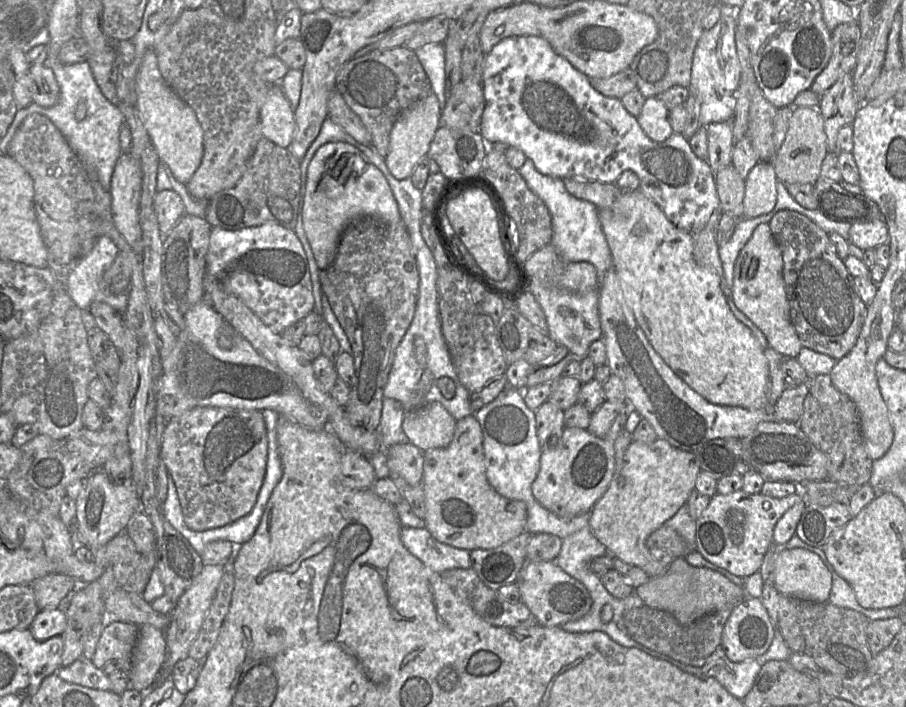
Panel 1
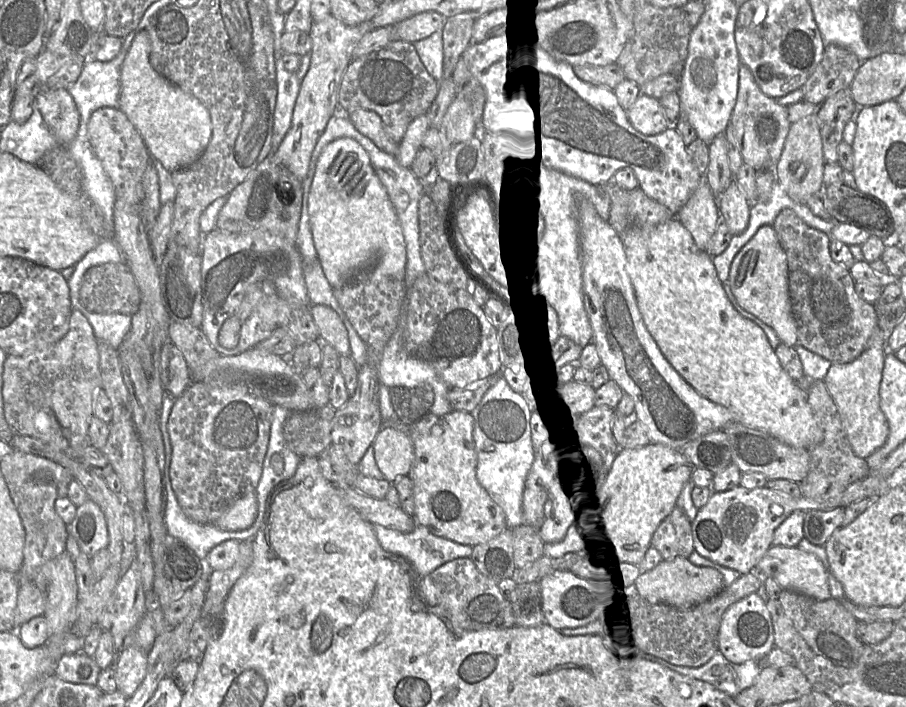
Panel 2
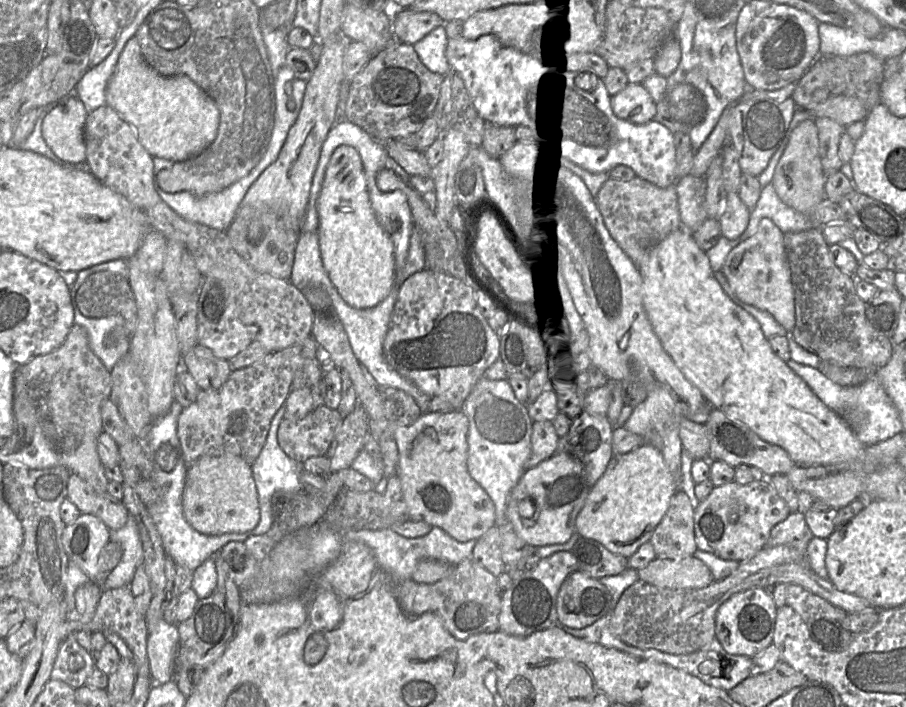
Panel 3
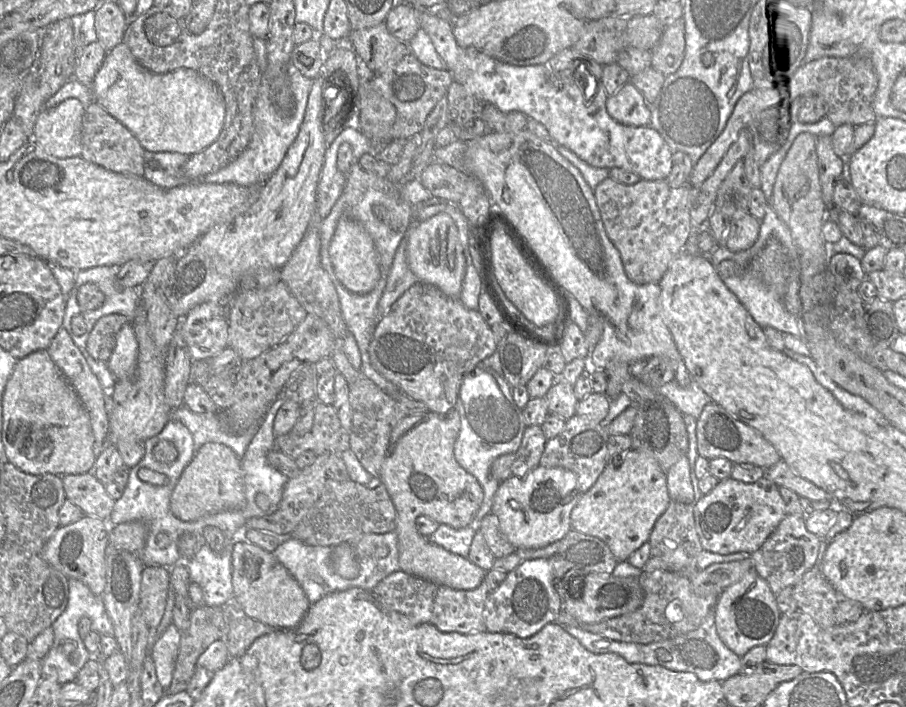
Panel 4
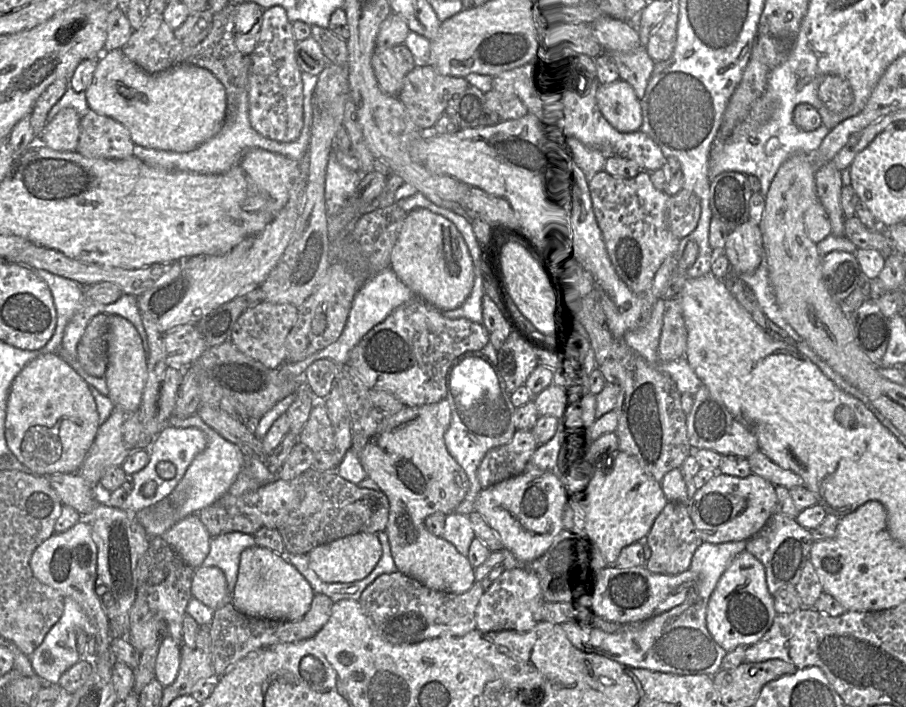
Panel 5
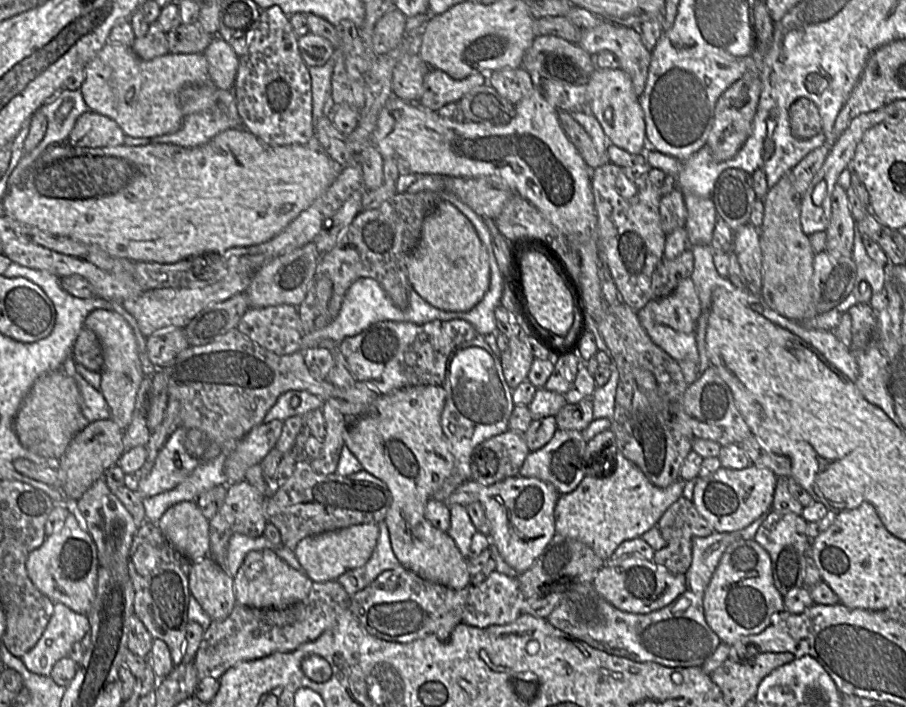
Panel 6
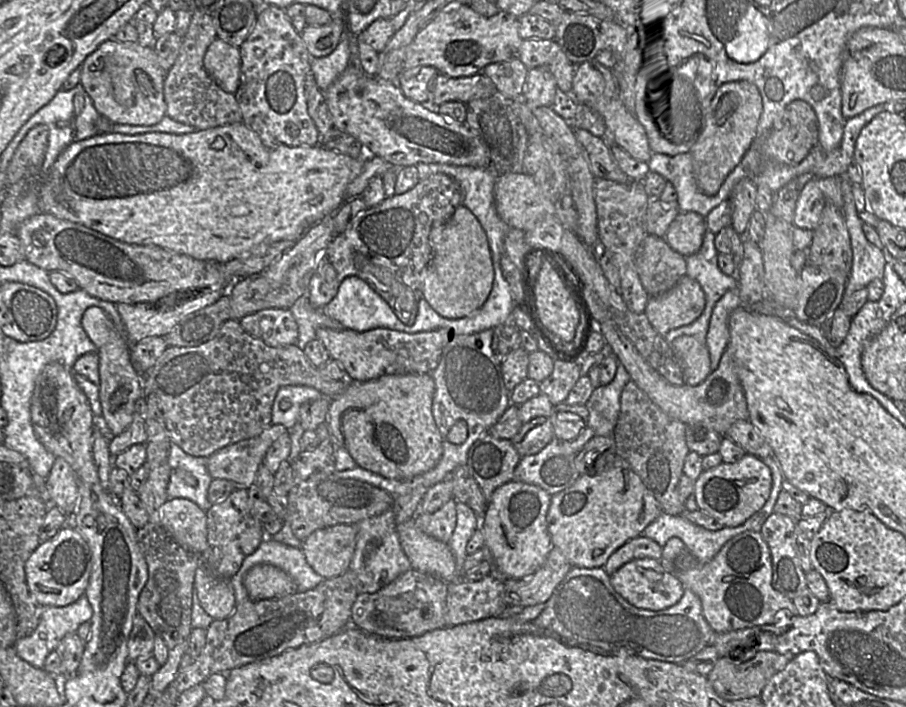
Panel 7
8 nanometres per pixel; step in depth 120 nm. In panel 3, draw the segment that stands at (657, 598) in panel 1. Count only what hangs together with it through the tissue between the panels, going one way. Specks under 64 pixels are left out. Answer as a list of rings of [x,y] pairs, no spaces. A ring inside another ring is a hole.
[[[693,556],[655,558],[637,573],[638,581],[667,589],[700,589],[714,581],[708,566]]]

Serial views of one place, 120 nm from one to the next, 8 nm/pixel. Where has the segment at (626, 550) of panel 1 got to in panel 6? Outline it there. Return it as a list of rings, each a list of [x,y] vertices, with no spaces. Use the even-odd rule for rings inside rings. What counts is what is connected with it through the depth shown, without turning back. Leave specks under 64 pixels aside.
[[[619,451],[607,461],[607,467],[596,476],[584,476],[574,491],[559,495],[554,509],[556,535],[586,544],[604,561],[621,543],[639,538],[656,526],[664,512],[682,497],[687,482],[678,479],[668,487],[656,487]]]

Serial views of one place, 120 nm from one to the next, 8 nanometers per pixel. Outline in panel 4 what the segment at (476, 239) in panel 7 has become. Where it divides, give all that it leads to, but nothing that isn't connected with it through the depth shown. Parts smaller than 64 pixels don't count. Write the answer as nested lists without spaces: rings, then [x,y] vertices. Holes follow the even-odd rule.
[[[438,213],[426,220],[411,223],[406,238],[406,262],[421,282],[435,285],[448,296],[459,297],[465,276],[466,259],[458,229],[447,213]]]

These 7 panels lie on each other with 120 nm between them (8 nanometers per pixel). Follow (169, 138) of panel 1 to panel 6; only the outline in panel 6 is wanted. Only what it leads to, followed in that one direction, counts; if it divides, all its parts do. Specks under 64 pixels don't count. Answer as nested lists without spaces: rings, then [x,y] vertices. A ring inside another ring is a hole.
[[[108,41],[84,67],[80,89],[91,111],[114,120],[127,136],[148,138],[178,131],[184,118],[179,92],[186,85],[209,81],[212,80],[203,53],[167,53],[144,60],[132,47]]]

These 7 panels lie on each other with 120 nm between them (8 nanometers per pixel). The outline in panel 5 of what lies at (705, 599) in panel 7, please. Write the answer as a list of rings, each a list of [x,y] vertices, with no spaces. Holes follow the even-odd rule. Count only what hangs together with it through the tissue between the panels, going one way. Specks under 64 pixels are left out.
[[[747,550],[742,551],[724,571],[710,596],[706,612],[709,633],[718,645],[730,652],[738,646],[749,646],[759,641],[777,614],[763,564]]]

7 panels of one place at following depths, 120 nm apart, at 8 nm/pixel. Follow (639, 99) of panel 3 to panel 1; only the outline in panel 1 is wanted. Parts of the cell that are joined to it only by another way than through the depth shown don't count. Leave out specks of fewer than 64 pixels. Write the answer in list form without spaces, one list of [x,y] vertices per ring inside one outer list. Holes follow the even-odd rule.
[[[657,97],[646,98],[637,122],[648,138],[664,142],[673,130],[669,122],[669,109]]]

